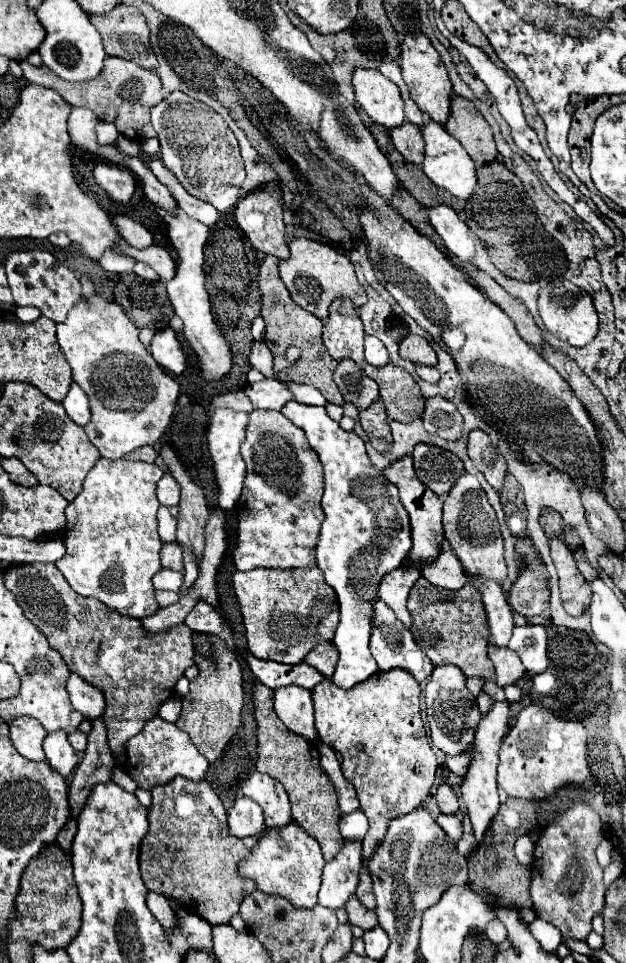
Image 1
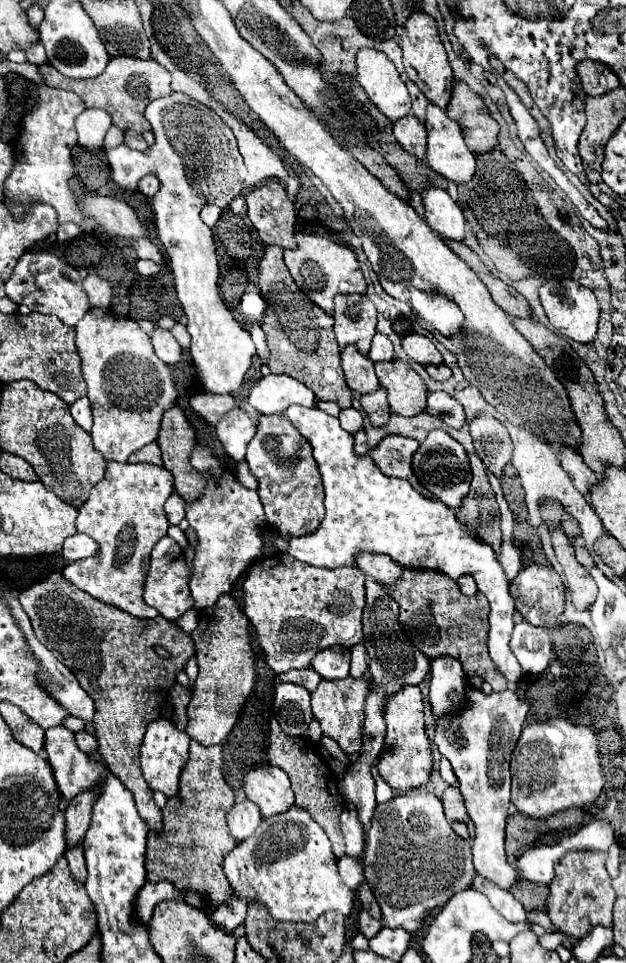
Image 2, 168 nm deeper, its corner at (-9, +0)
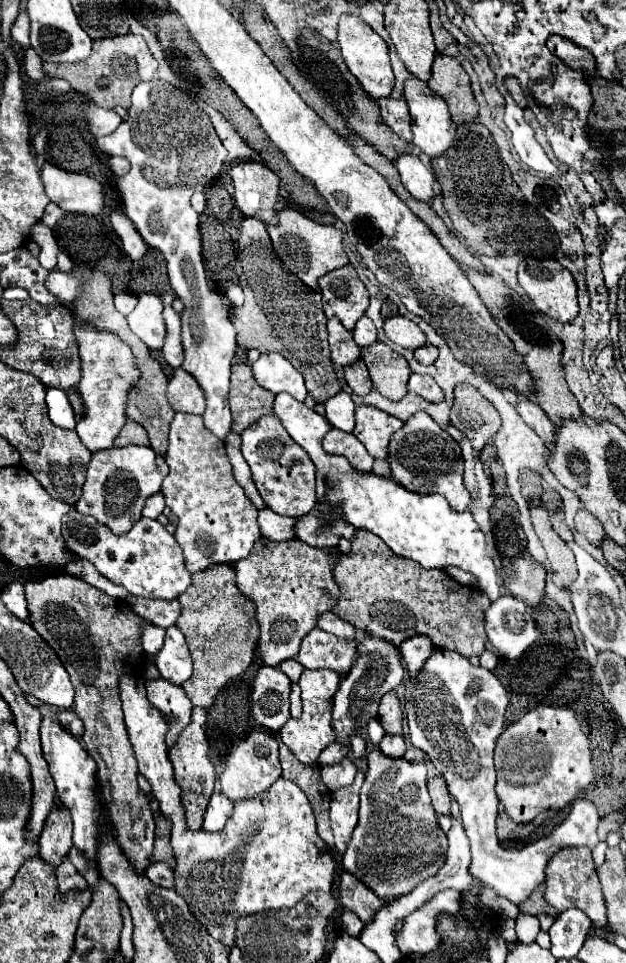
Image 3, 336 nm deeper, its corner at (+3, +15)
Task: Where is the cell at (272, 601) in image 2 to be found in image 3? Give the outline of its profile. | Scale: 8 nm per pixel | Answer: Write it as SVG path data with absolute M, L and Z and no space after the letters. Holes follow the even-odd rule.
M261 537L251 553L235 563L237 589L257 607L255 619L261 629L259 653L265 665L277 667L281 661L295 657L301 639L317 627L317 619L337 607L341 591L333 577L333 567L339 555L337 547L319 549L303 541L273 543Z

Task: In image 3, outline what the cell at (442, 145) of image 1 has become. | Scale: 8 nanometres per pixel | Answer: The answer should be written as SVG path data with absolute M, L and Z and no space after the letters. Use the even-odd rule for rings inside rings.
M411 77L405 81L403 95L413 119L413 145L417 145L429 157L441 157L443 153L447 153L455 141L455 125L451 121L447 103L437 93L433 93L427 83L419 81L417 77Z

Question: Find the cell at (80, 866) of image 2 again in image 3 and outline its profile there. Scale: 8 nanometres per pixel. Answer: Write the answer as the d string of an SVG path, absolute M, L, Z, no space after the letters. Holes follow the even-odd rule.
M65 857L61 861L61 865L57 867L57 881L59 881L59 891L61 893L65 893L69 889L85 889L87 887L87 881L75 869L75 865L69 861L69 857Z

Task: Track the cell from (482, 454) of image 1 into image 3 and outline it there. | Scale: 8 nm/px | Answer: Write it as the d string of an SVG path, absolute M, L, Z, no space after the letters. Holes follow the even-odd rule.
M461 383L455 387L451 425L467 435L473 449L481 451L499 431L499 413L475 387Z

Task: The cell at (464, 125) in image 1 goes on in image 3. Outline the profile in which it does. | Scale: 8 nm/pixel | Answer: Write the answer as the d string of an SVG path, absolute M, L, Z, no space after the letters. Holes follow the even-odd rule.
M437 55L433 63L433 75L429 87L445 99L453 123L469 123L479 115L479 103L469 87L469 75L463 71L461 63L453 57Z

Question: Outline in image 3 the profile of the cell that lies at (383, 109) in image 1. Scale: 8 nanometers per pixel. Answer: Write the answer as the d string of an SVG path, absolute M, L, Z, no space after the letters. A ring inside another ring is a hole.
M343 15L339 19L339 47L341 55L349 67L349 71L359 79L363 89L373 97L373 99L383 99L389 97L393 91L393 71L389 63L389 53L387 53L387 43L359 17L353 15Z

